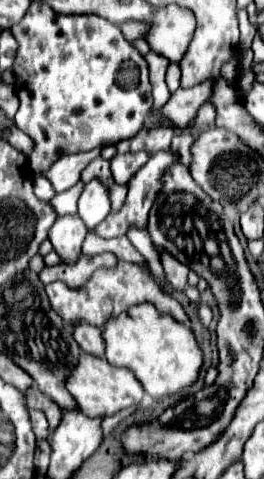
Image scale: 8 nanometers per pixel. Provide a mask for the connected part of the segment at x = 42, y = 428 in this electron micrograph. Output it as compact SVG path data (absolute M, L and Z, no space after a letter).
M32 410L30 412L30 420L32 420L32 430L36 434L38 440L48 440L50 438L50 430L48 430L48 422L46 422L46 416L38 410Z

